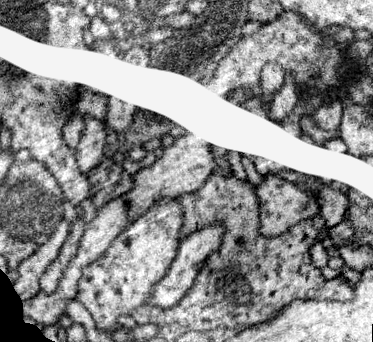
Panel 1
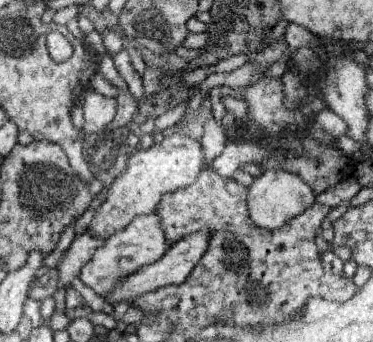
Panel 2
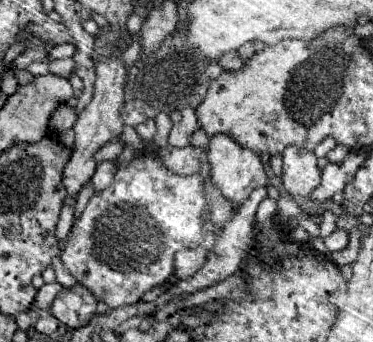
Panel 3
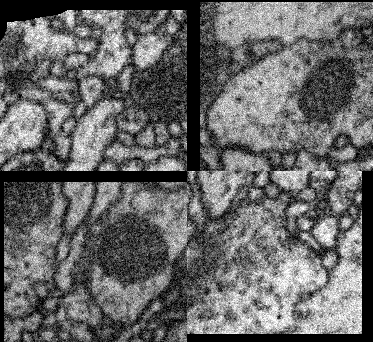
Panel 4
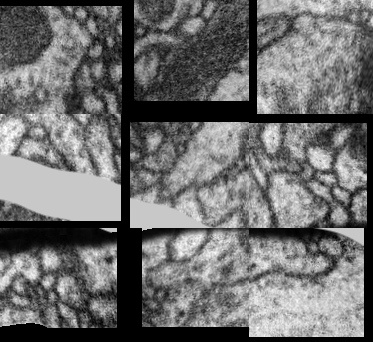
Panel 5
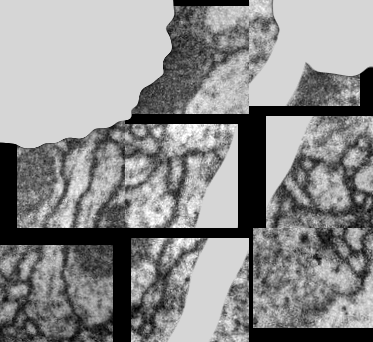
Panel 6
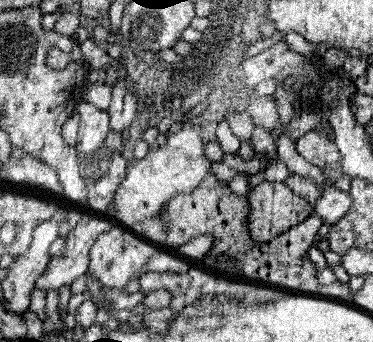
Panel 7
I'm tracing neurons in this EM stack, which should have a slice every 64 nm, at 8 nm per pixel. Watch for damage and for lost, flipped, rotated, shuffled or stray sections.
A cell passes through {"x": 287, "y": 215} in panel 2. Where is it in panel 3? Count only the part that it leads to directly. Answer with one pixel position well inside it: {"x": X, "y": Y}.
{"x": 301, "y": 176}

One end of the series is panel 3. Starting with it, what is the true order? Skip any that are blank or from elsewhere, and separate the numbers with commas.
3, 4, 6, 5, 1, 7, 2

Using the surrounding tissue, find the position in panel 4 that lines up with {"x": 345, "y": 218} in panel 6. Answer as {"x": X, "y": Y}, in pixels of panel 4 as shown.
{"x": 304, "y": 201}

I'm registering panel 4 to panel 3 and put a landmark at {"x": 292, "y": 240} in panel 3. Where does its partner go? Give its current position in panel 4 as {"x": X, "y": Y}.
{"x": 280, "y": 232}

